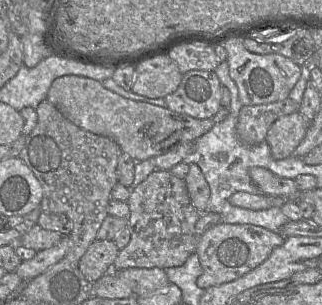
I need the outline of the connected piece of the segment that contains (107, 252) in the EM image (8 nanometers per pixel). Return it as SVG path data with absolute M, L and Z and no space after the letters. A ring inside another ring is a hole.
M95 240L79 260L78 268L85 279L95 283L110 272L119 249L111 240Z

